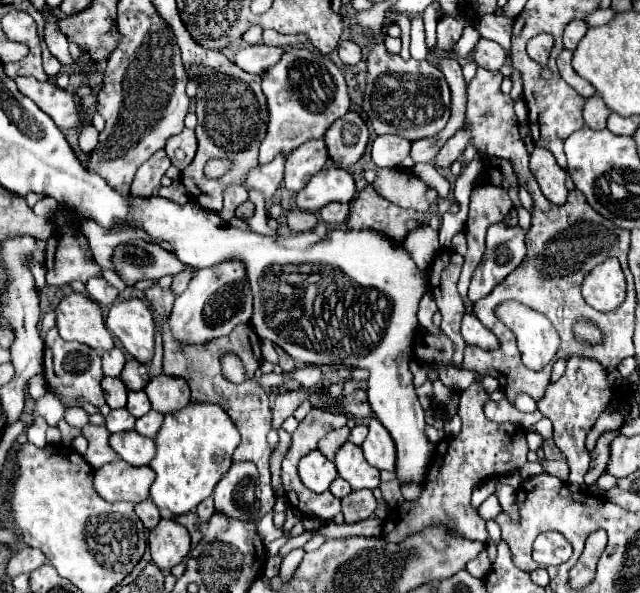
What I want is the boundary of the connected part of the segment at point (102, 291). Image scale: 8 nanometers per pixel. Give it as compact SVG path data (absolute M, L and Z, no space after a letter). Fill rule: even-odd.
M90 278L86 282L86 290L88 290L88 296L102 306L116 302L116 296L118 296L118 290L112 284L108 284L104 278Z

